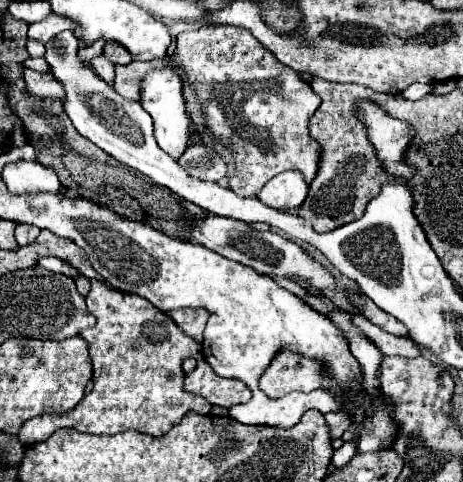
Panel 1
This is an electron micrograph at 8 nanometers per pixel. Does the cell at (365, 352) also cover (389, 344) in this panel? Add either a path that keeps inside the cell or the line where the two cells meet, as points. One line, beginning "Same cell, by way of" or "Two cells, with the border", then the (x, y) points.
Two cells, with the border (350, 315), (352, 324), (360, 328), (385, 356)

